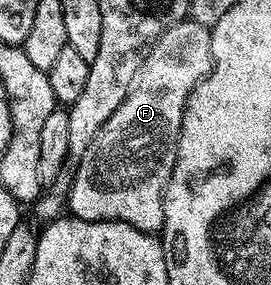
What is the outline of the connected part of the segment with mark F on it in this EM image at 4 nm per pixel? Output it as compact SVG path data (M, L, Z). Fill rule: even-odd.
M192 18L172 24L157 39L157 44L147 54L133 88L123 98L123 106L103 122L103 130L95 134L95 142L76 161L77 173L73 185L67 188L67 208L81 220L114 220L127 222L144 232L160 233L165 213L165 187L177 161L177 147L181 137L181 123L185 103L196 92L202 80L213 71L212 31Z

